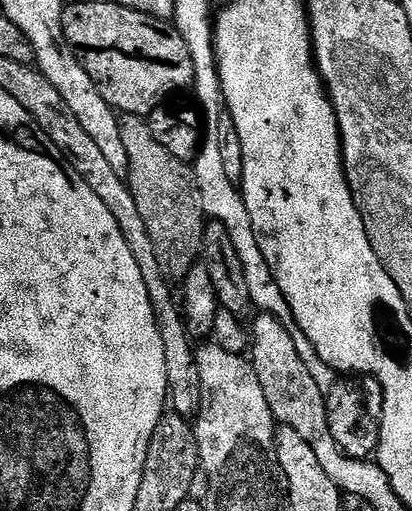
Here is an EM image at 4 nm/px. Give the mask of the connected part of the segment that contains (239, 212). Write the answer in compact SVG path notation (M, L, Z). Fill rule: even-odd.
M201 107L204 118L204 142L198 155L192 160L194 176L196 177L196 189L200 189L200 201L204 201L204 209L211 220L223 223L232 237L236 253L239 254L240 261L243 262L244 275L248 281L248 293L250 302L259 312L267 315L274 315L278 320L289 329L290 340L296 345L296 353L300 353L305 374L320 385L323 393L329 392L336 382L336 372L327 365L316 353L316 349L308 341L308 337L302 330L295 325L294 314L290 312L288 301L280 289L280 285L274 280L274 272L268 261L264 261L264 253L260 253L258 238L251 232L252 217L248 217L246 202L242 199L240 187L232 184L230 178L224 173L223 158L220 154L219 146L219 117L224 111L210 111L210 107Z

